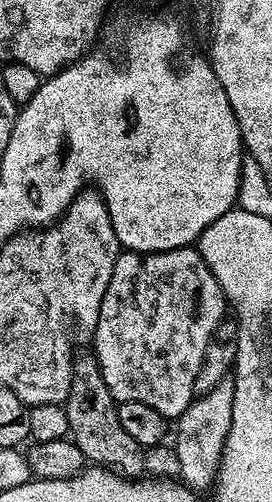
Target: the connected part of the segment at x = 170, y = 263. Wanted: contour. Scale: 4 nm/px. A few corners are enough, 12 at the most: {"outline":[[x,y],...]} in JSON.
{"outline":[[198,248],[120,252],[93,326],[116,402],[178,419],[225,320]]}

